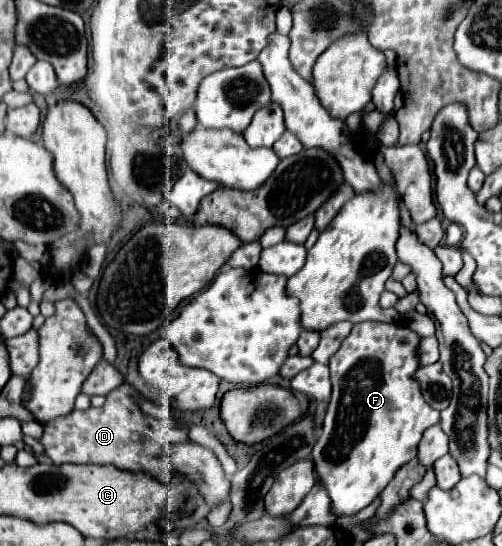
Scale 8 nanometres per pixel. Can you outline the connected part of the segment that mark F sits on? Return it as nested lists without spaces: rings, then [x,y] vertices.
[[[364,321],[354,325],[352,333],[342,341],[342,347],[330,359],[332,399],[324,415],[320,437],[312,449],[312,461],[318,481],[322,481],[322,485],[326,487],[332,499],[332,511],[338,517],[354,515],[366,505],[370,505],[390,483],[396,469],[400,469],[400,465],[416,457],[424,429],[440,421],[440,413],[424,401],[420,383],[414,379],[414,373],[420,367],[420,339],[422,337],[414,333],[410,327],[406,327],[404,321]]]

